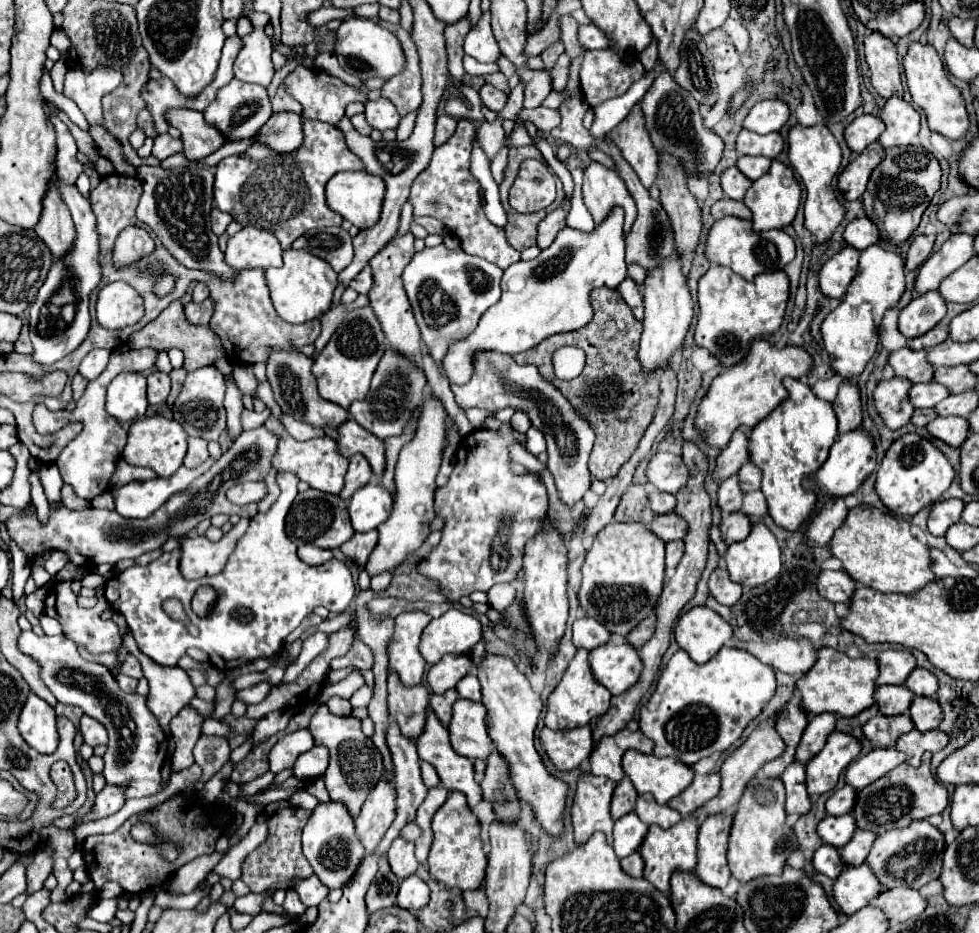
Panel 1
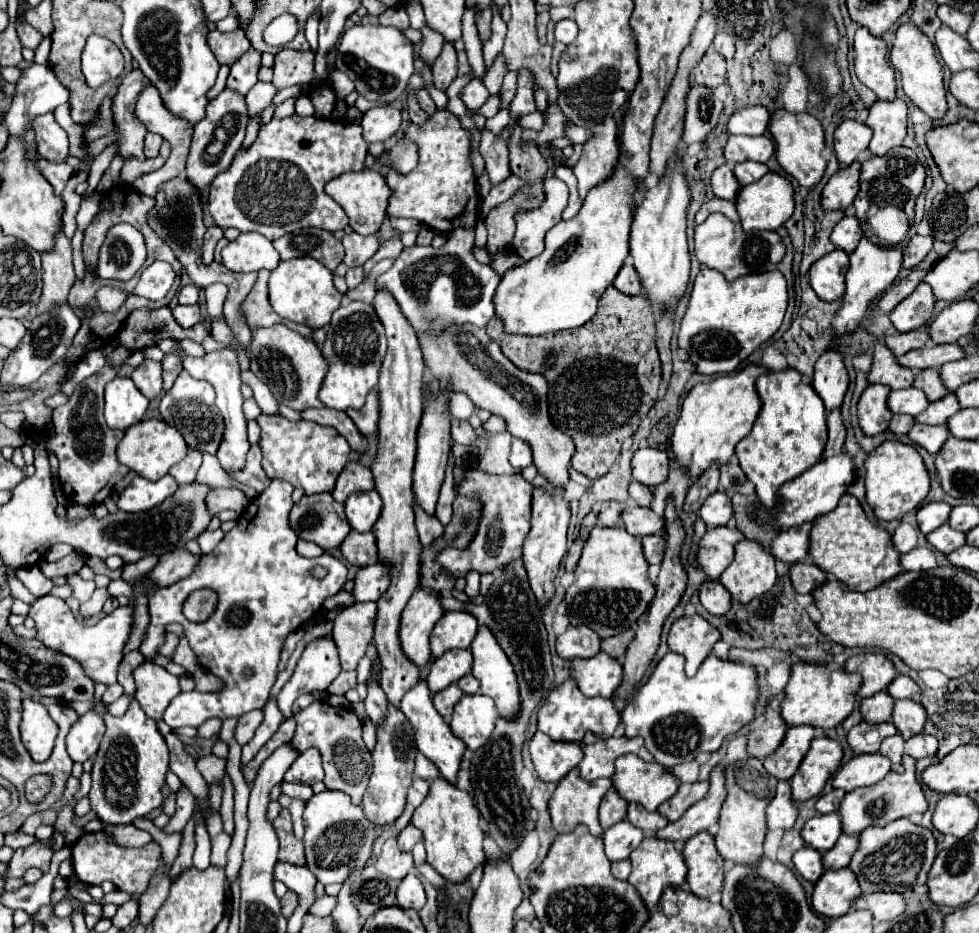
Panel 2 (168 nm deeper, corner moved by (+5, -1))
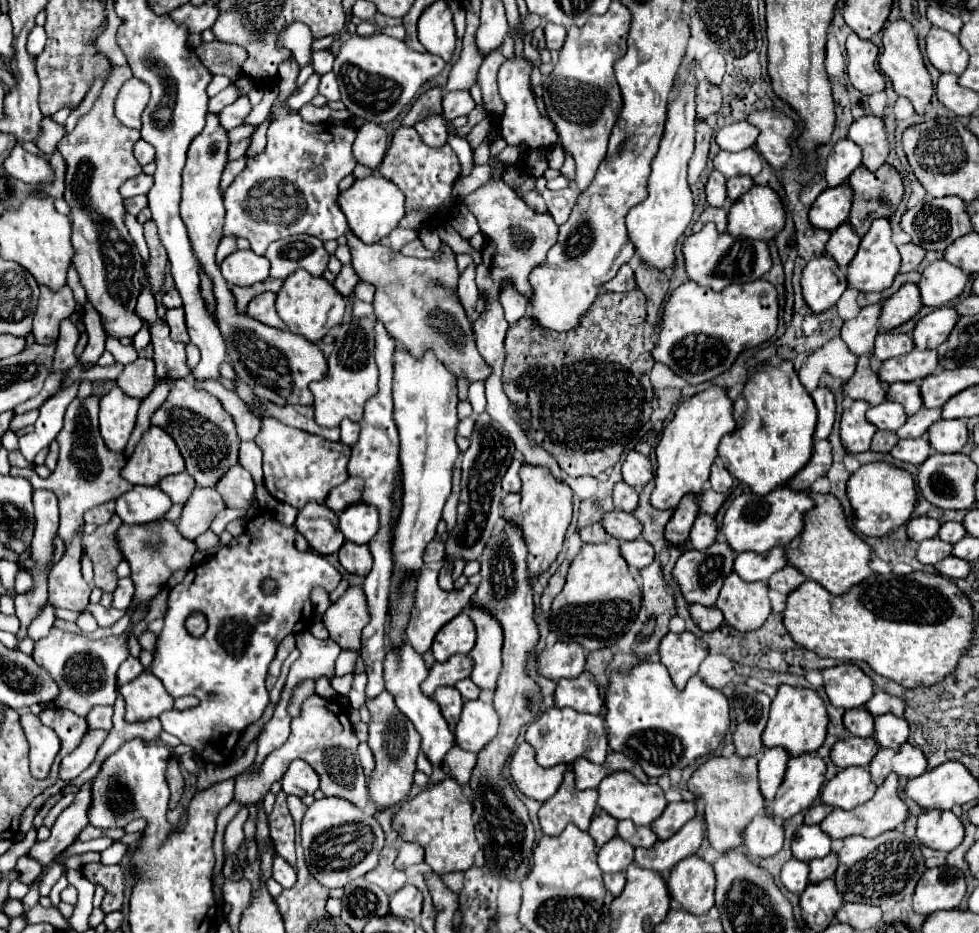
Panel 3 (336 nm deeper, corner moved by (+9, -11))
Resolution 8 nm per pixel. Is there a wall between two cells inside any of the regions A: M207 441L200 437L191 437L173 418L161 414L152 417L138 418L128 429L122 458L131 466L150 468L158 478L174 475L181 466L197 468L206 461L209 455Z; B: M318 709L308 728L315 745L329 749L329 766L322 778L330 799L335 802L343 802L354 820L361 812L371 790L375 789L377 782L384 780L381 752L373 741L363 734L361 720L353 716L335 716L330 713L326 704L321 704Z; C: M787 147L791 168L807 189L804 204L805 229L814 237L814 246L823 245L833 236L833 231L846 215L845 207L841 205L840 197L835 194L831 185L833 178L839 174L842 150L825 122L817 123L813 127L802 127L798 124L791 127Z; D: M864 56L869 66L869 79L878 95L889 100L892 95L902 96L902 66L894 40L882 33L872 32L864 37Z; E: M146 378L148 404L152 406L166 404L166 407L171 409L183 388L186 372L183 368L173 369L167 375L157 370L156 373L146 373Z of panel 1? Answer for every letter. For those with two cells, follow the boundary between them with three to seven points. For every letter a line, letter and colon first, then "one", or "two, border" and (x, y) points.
A: two, border (188, 436), (186, 452), (183, 458), (184, 465)
B: one
C: one
D: one
E: two, border (169, 374), (170, 391), (165, 400), (166, 403)

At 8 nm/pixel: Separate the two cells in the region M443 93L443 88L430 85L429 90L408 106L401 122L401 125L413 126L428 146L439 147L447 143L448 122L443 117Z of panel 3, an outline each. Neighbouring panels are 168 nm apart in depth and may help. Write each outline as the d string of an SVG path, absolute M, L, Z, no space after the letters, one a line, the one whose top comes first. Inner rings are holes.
M430 85L429 90L420 94L420 96L408 106L408 112L405 114L401 125L414 127L414 123L426 118L428 115L443 115L443 93L443 88L438 85Z
M428 115L426 118L414 123L414 128L425 144L428 146L439 147L447 143L448 122L443 115Z

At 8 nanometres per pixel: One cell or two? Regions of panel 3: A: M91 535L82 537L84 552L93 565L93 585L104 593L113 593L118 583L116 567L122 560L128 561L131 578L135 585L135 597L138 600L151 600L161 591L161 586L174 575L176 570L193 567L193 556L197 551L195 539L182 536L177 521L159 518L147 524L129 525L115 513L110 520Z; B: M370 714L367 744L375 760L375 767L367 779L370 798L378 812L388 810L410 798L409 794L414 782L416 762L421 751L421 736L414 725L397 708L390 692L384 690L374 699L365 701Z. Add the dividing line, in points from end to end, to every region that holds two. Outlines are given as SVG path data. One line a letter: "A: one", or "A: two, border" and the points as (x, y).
A: two, border (123, 523), (114, 532), (114, 543), (123, 559)
B: one

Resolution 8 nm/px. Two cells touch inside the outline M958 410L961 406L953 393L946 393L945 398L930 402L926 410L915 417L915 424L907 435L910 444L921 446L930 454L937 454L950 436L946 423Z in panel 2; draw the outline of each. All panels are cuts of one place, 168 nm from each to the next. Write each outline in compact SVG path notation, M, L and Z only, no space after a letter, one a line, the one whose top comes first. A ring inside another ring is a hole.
M946 393L945 398L935 402L930 402L926 410L915 417L915 423L941 425L946 424L950 417L961 410L961 406L956 398L956 394Z
M915 423L910 432L908 439L911 445L918 445L927 450L930 454L937 454L946 442L950 432L946 424L929 425Z

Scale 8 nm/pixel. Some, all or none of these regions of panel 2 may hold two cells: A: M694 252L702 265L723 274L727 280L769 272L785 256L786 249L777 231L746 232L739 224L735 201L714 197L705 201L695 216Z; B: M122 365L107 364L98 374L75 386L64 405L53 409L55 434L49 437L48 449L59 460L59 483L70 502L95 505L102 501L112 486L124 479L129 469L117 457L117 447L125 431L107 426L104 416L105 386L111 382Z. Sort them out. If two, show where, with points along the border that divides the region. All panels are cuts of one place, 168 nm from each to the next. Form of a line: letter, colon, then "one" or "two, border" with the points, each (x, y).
A: two, border (738, 223), (731, 221), (722, 213), (712, 212), (696, 225)
B: one

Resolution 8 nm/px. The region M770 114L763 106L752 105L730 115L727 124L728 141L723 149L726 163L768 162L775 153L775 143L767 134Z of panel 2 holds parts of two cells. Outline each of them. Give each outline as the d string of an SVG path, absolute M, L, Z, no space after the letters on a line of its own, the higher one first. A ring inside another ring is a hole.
M752 105L737 110L730 115L728 135L760 136L767 134L770 112L760 105Z
M769 134L760 136L729 135L723 149L726 163L736 165L754 161L766 163L775 153L775 143Z

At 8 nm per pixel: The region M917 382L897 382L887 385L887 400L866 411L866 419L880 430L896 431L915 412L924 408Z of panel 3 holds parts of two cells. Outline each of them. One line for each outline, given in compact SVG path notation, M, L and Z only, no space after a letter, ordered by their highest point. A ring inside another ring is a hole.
M897 382L887 385L887 400L902 404L909 417L925 407L917 382Z
M885 400L882 404L871 406L866 411L866 419L880 430L896 431L901 428L909 416L899 402Z

